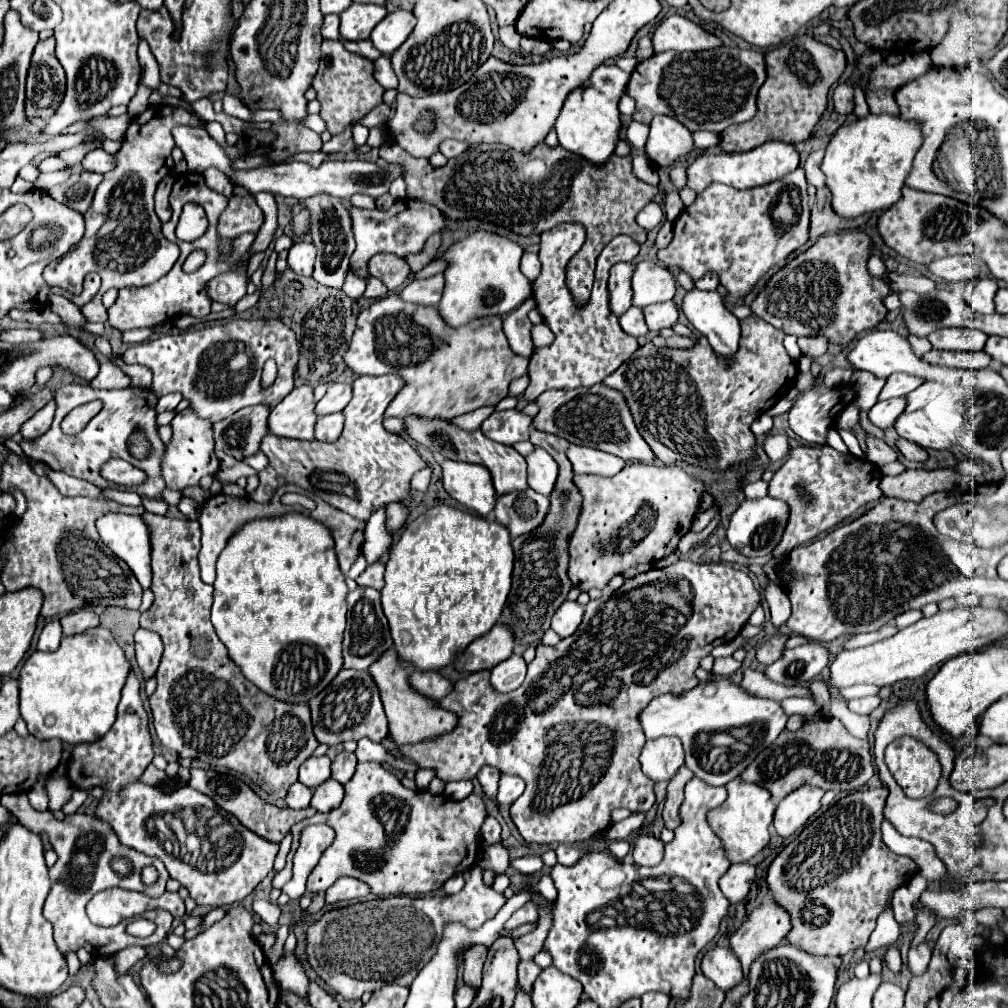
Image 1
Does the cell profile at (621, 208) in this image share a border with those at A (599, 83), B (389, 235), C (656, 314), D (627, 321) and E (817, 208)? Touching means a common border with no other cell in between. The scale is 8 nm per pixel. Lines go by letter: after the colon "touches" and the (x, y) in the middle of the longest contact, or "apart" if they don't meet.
A: touches (583, 157)
B: touches (427, 201)
C: apart
D: apart
E: apart

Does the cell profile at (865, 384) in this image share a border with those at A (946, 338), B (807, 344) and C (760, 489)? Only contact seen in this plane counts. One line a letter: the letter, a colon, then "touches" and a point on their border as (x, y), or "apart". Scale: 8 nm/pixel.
A: apart
B: apart
C: apart

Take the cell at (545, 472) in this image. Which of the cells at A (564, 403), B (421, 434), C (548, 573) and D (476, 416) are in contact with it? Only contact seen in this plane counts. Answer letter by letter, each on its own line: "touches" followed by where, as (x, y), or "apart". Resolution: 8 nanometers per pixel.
A: apart
B: touches (527, 472)
C: touches (556, 463)
D: apart

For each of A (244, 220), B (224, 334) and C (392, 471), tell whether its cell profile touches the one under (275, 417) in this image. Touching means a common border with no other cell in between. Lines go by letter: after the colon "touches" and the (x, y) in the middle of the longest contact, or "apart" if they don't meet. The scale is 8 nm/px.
A: apart
B: touches (284, 396)
C: touches (289, 437)

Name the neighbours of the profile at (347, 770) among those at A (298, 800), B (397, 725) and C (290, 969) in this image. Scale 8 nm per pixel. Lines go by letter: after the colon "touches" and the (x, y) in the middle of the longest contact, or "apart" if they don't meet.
A: apart
B: apart
C: apart

